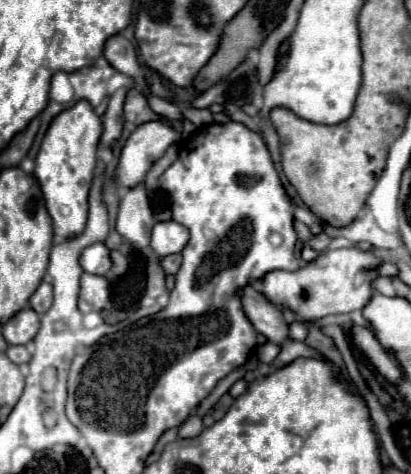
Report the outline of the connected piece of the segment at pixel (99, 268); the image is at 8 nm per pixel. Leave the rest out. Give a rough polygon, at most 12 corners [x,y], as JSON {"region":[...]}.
{"region":[[105,243],[89,245],[81,253],[85,273],[105,275],[111,251]]}

